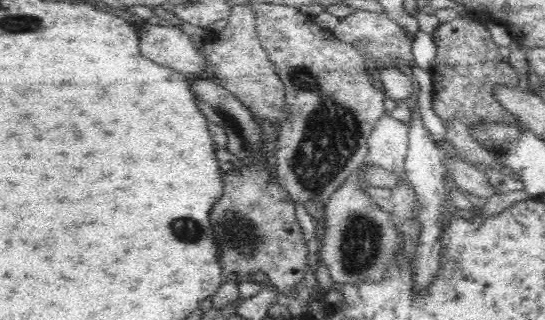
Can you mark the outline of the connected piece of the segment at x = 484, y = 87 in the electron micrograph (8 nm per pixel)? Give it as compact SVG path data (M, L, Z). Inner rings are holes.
M458 16L453 21L440 23L439 27L432 33L433 41L437 45L437 57L435 66L432 67L432 109L443 120L443 124L461 122L469 128L474 126L485 126L486 124L515 124L521 128L524 124L510 111L507 111L501 102L497 100L493 89L499 87L517 88L519 73L507 59L499 53L500 46L495 43L490 31L480 21Z

